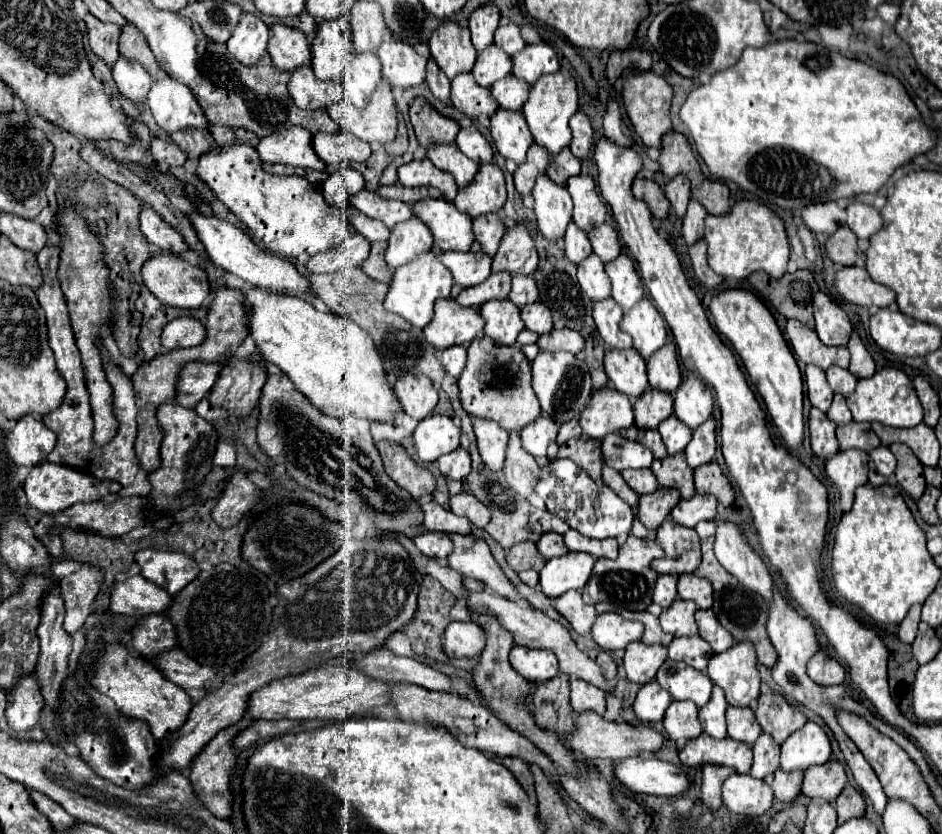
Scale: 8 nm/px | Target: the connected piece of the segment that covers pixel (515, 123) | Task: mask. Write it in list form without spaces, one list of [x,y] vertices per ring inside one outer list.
[[[499,108],[491,116],[491,138],[505,160],[523,164],[527,148],[533,144],[527,122],[521,112],[511,112]]]

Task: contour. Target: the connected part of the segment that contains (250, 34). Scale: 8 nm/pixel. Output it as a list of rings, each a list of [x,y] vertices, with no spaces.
[[[243,12],[233,36],[227,40],[227,48],[239,62],[251,66],[267,56],[267,40],[269,28],[263,24],[263,20]]]

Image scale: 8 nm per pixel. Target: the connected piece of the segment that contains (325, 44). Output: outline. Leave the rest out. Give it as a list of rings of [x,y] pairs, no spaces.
[[[347,16],[321,22],[311,42],[311,68],[319,80],[339,80],[353,52],[351,22]]]

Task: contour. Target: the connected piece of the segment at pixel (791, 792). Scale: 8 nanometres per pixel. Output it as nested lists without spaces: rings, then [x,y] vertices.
[[[777,770],[765,778],[769,788],[773,790],[775,800],[783,804],[791,804],[799,792],[801,792],[801,782],[803,782],[803,772],[783,772]]]

